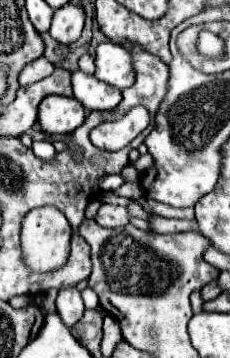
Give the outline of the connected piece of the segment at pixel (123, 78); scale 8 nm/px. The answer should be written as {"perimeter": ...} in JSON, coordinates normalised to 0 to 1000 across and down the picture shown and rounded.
{"perimeter":[[[448,117],[413,145],[413,212],[517,251],[578,240],[587,229],[587,184],[570,145],[491,117]]]}

